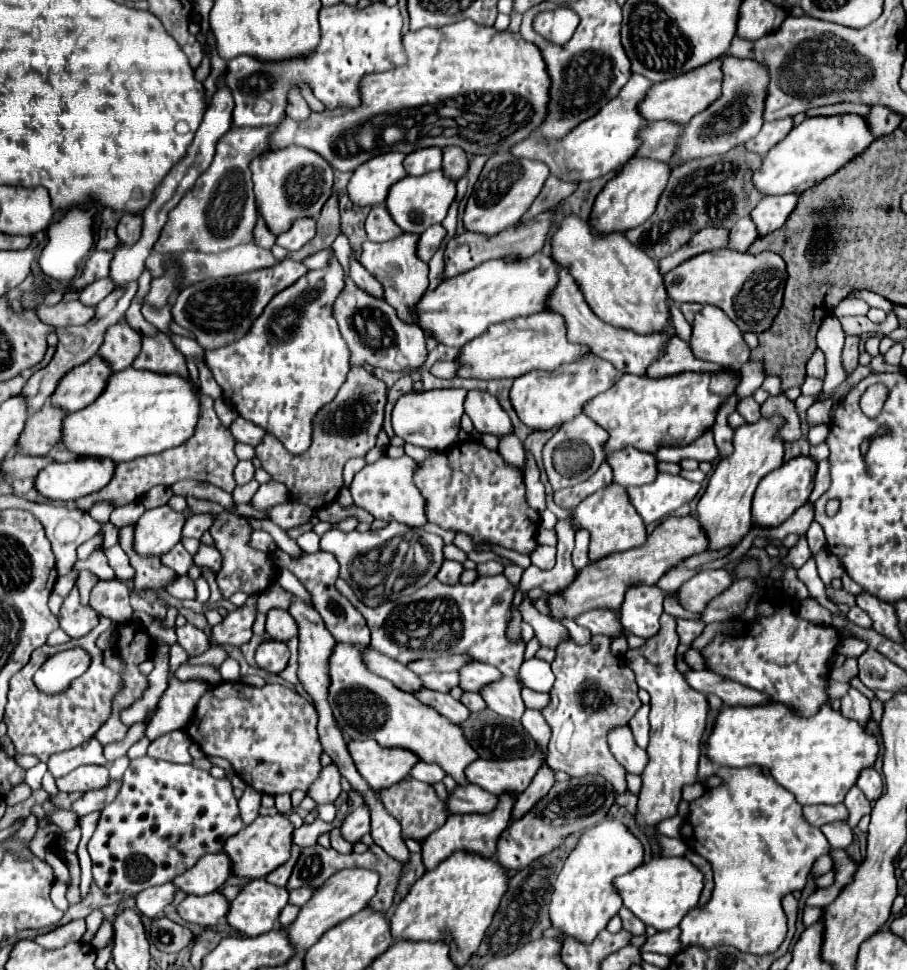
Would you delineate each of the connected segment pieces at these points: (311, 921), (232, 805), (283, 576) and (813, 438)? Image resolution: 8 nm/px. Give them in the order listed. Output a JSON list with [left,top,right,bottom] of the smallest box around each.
[[286,869,378,953],[88,757,244,895],[278,569,312,605],[808,423,830,445]]

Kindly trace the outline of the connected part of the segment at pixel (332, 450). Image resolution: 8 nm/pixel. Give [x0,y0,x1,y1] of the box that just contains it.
[256,367,386,509]

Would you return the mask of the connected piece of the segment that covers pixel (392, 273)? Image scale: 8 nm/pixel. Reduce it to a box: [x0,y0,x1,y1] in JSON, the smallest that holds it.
[358,235,428,325]

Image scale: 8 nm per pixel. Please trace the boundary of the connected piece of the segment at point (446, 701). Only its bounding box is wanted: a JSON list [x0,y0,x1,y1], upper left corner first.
[414,687,470,723]

